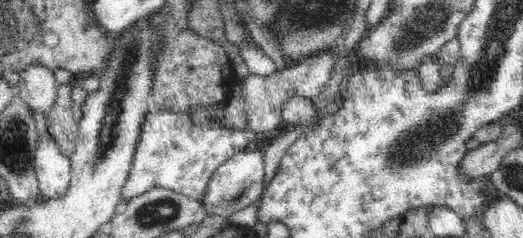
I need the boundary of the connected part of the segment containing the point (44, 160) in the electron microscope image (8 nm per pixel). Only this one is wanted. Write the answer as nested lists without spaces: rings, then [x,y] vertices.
[[[45,130],[38,135],[35,149],[35,173],[43,197],[61,197],[70,185],[70,158],[65,157],[55,138]]]

